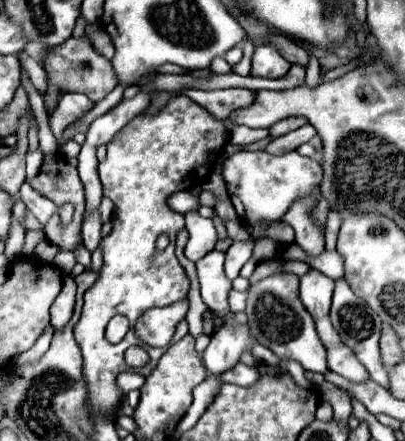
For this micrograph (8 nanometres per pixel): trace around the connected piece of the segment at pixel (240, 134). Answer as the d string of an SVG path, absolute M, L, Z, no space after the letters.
M229 126L227 130L229 130L231 144L251 144L269 136L267 130L251 130L247 126Z

